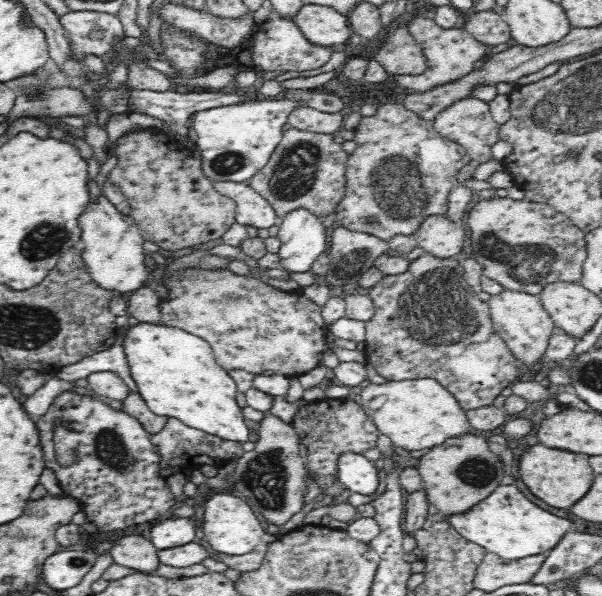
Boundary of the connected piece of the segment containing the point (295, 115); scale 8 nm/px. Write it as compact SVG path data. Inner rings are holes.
M309 106L295 108L289 114L288 123L301 130L329 135L349 125L347 118L341 115L341 112L321 112Z

